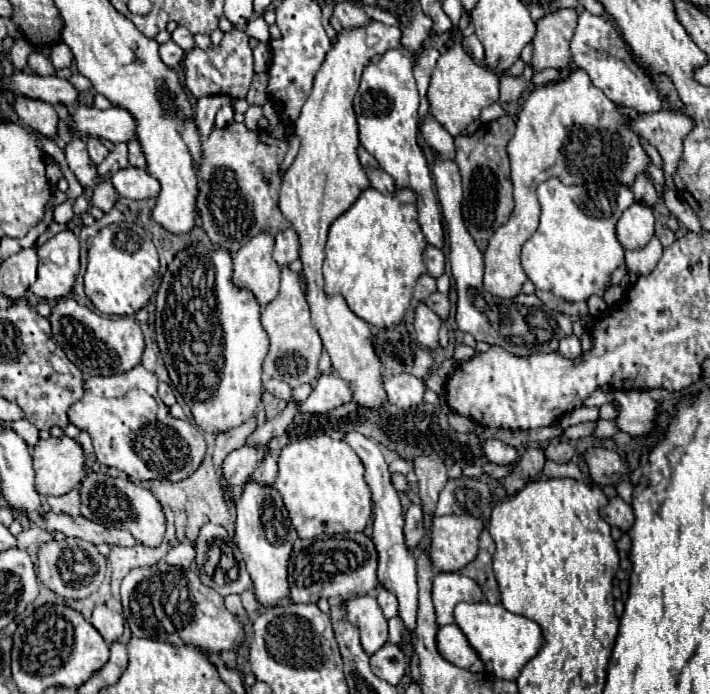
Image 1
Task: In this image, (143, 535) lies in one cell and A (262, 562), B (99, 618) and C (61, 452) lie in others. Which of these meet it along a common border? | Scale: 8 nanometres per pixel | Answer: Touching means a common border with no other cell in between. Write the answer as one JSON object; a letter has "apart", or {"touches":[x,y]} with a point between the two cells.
{"A":"apart","B":"apart","C":{"touches":[83,479]}}

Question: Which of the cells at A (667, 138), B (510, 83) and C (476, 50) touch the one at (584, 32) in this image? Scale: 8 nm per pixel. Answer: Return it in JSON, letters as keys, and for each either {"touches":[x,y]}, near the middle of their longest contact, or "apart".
{"A":{"touches":[652,112]},"B":"apart","C":"apart"}

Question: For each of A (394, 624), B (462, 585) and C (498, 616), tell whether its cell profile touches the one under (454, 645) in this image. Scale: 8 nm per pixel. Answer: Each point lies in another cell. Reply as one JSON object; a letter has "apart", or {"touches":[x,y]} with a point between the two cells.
{"A":"apart","B":{"touches":[446,624]},"C":{"touches":[471,645]}}

